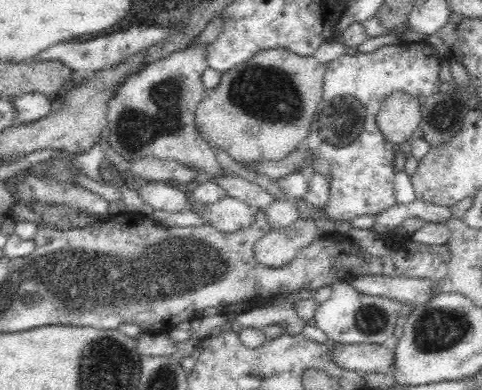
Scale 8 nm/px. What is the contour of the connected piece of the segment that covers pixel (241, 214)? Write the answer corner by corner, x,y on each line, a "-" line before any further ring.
223,197
220,201
205,205
196,213
208,220
217,230
235,232
250,227
256,221
259,209
233,197

